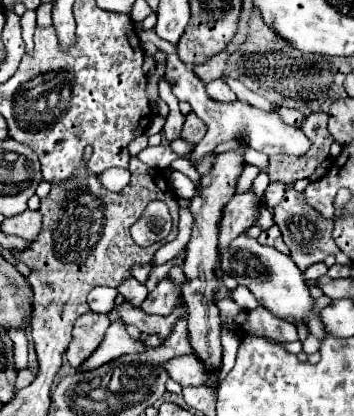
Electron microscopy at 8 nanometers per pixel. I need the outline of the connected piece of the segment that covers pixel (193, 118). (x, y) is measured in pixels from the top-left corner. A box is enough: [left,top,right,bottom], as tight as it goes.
[181,111,207,143]

